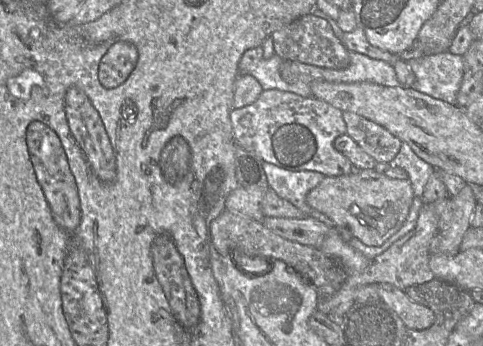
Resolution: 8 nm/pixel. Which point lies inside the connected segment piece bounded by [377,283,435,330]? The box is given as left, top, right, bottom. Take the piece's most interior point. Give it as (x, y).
(415, 316)

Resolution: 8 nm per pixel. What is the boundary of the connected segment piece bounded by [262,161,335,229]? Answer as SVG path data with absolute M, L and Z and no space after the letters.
M265 161L262 166L269 187L279 197L288 200L306 217L316 218L334 229L335 224L328 216L310 207L306 202L308 192L314 189L325 175L317 171L291 171Z

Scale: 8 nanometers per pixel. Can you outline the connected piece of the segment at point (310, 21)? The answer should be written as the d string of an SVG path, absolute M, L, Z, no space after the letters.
M311 13L273 32L271 37L275 53L287 61L296 61L331 69L343 69L350 63L350 51L335 36L329 23Z

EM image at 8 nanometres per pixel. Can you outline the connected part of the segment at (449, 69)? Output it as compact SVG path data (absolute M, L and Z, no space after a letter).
M448 51L424 54L405 61L415 76L411 87L433 98L455 105L463 78L463 58Z

